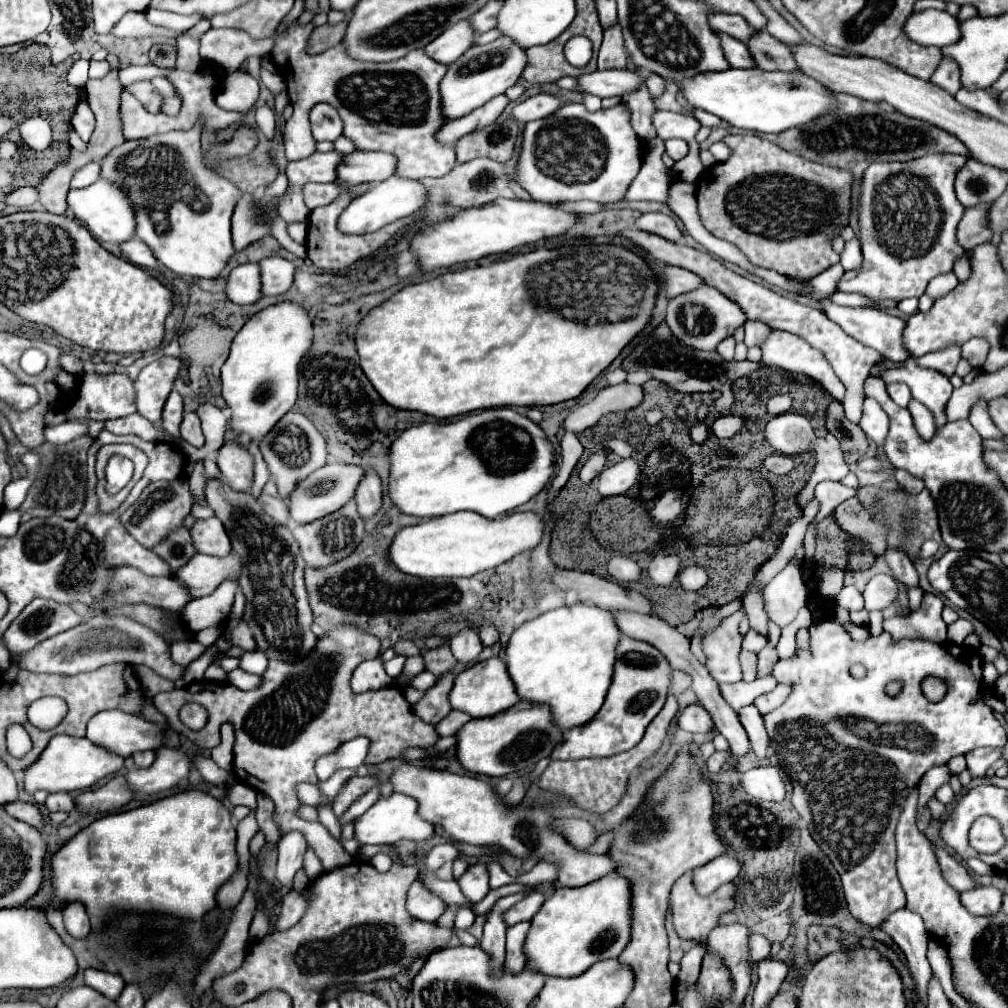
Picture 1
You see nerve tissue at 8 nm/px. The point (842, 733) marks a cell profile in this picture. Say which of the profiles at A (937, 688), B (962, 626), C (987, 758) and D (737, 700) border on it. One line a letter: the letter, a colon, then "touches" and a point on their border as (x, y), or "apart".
A: touches (926, 695)
B: touches (954, 643)
C: touches (982, 747)
D: touches (774, 678)

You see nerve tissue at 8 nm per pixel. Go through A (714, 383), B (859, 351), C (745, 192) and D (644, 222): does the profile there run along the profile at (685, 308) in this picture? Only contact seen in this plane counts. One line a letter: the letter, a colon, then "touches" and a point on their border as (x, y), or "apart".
A: touches (678, 338)
B: touches (727, 298)
C: apart
D: apart

